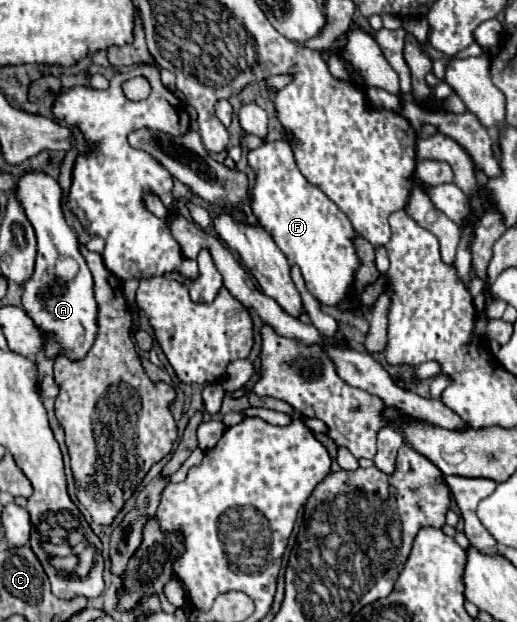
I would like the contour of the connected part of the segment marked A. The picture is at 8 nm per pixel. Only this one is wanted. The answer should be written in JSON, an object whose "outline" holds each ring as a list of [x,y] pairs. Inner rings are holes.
{"outline":[[[28,172],[18,180],[16,194],[38,238],[36,268],[24,284],[22,308],[42,334],[46,358],[54,360],[58,354],[70,360],[84,358],[98,334],[98,304],[94,302],[94,280],[80,254],[76,232],[62,212],[62,188],[48,174]]]}

